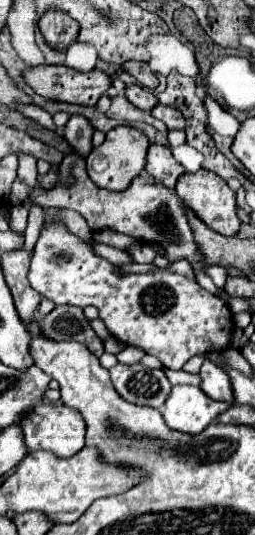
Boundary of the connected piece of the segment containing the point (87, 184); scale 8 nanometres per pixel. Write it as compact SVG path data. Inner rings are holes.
M70 153L60 163L60 169L58 169L60 179L58 179L58 183L54 187L50 187L50 189L42 189L38 185L37 159L32 157L32 155L20 155L18 159L20 159L18 179L24 185L28 185L30 188L29 197L36 205L74 209L86 219L86 223L88 223L88 227L92 231L114 229L114 231L120 231L120 233L130 235L130 237L134 237L138 241L144 241L144 243L158 243L158 245L162 245L166 249L166 257L170 261L186 257L192 263L194 271L196 271L196 281L204 289L208 289L210 293L214 291L218 297L230 301L230 297L222 289L216 289L212 279L206 277L204 271L202 271L206 267L206 263L202 261L198 245L192 239L192 231L188 227L186 213L184 213L186 205L172 191L168 191L164 185L156 183L150 175L136 177L132 181L132 185L128 185L128 189L124 189L124 191L108 191L108 189L102 189L102 187L94 185L92 179L86 173L86 161L82 157L76 157L74 153ZM68 173L72 173L72 177L74 177L72 183L68 183Z

